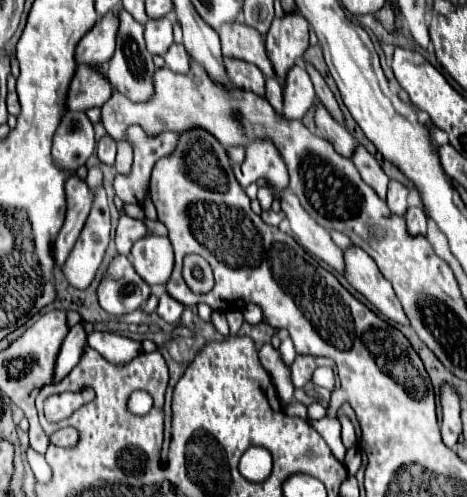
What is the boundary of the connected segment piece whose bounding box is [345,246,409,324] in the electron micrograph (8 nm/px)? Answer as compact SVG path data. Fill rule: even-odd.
M351 246L345 250L347 258L347 282L363 294L389 322L397 324L409 324L403 308L399 306L399 300L395 298L395 292L391 284L383 278L375 262L371 262L371 256L367 256L357 246Z

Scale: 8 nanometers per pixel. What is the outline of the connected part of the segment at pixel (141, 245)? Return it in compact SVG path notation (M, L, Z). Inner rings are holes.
M147 234L131 248L131 258L137 274L149 284L167 284L173 270L173 250L167 236Z

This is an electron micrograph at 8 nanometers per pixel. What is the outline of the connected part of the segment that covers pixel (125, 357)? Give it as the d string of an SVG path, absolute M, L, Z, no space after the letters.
M91 332L87 334L87 344L95 348L105 360L117 366L131 362L143 350L141 342L135 342L131 338L113 332Z

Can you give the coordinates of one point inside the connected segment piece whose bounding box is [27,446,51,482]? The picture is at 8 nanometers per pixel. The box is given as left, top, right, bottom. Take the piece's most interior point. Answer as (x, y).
(36, 461)

